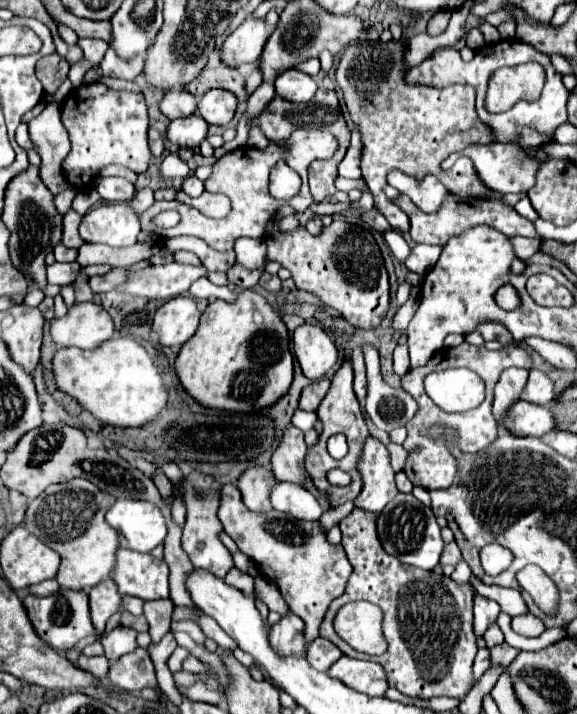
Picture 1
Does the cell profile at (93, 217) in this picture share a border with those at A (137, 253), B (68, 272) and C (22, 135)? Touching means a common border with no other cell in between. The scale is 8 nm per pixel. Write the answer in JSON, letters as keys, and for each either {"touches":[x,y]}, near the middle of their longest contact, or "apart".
{"A":{"touches":[111,245]},"B":"apart","C":"apart"}

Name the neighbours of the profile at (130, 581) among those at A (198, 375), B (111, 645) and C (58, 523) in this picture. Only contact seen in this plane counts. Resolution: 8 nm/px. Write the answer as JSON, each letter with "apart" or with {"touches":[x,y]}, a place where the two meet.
{"A":"apart","B":"apart","C":{"touches":[115,562]}}

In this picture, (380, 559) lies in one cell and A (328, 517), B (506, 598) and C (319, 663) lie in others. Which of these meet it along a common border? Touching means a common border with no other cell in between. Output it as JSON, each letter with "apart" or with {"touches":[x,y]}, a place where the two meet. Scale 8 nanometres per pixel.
{"A":{"touches":[346,515]},"B":{"touches":[473,587]},"C":{"touches":[333,643]}}

